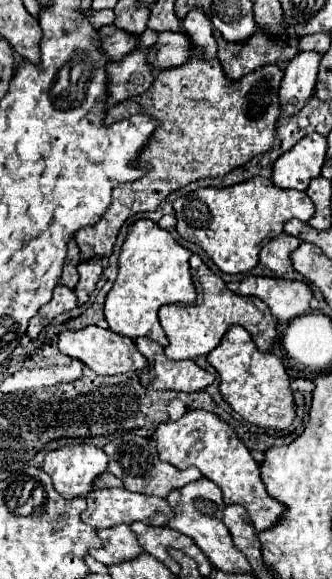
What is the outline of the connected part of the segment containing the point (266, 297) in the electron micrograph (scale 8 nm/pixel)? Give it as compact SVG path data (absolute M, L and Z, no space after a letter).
M259 276L245 278L237 294L255 296L263 300L279 322L305 314L313 298L313 292L305 282L285 278L259 278Z

